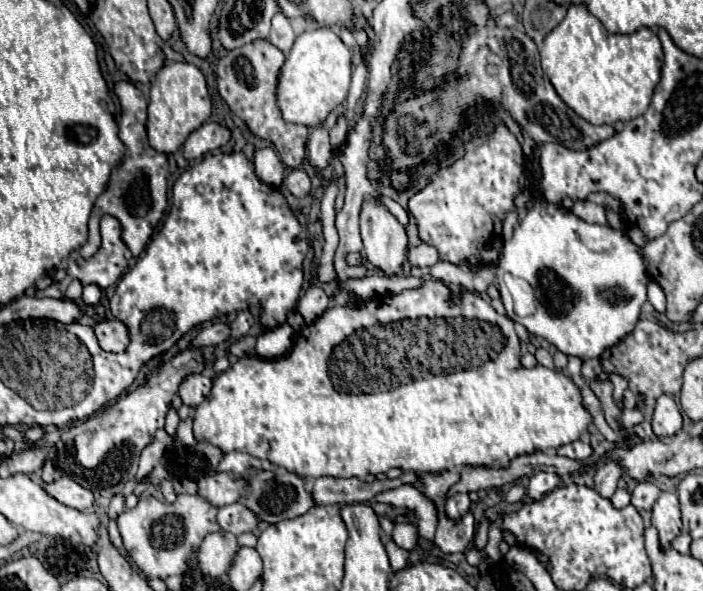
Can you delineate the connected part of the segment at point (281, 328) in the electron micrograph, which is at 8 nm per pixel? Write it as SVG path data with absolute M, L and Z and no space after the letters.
M278 325L274 329L268 329L258 335L256 353L264 359L276 359L286 355L292 347L292 327L290 325Z

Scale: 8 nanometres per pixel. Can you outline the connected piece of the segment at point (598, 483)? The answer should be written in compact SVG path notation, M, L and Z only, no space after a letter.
M606 463L598 467L594 473L594 489L600 493L600 497L610 499L618 489L620 477L622 477L622 469L618 467L618 463Z

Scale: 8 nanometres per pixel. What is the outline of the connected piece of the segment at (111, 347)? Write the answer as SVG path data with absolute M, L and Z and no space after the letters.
M112 319L112 321L100 321L94 325L94 335L104 351L120 353L128 345L128 331L124 323Z

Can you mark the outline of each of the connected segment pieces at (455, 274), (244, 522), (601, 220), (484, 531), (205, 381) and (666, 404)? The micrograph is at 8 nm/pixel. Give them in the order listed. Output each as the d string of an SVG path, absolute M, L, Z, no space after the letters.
M438 261L434 267L412 267L410 274L415 277L423 277L425 274L428 274L434 277L434 279L446 281L448 285L454 285L454 287L468 287L468 289L478 291L478 293L486 291L486 287L488 287L490 281L492 281L492 275L488 275L488 273L484 273L484 277L480 277L478 273L462 271L458 265L448 263L448 261Z
M232 503L232 505L220 507L216 521L222 531L234 533L234 535L242 535L246 531L252 531L258 523L256 515L248 507L244 507L242 503Z
M576 201L576 205L572 207L572 213L578 215L580 219L584 219L586 223L608 225L604 209L600 205L596 205L596 203L590 203L590 201Z
M482 519L480 521L480 525L478 525L478 529L476 529L476 537L474 537L474 549L484 549L486 547L486 543L488 543L488 521L486 519Z
M190 375L178 389L178 395L184 401L184 405L194 409L210 395L210 389L212 389L212 379L204 375Z
M670 395L658 397L656 409L652 415L652 429L658 437L670 437L682 429L680 407Z

